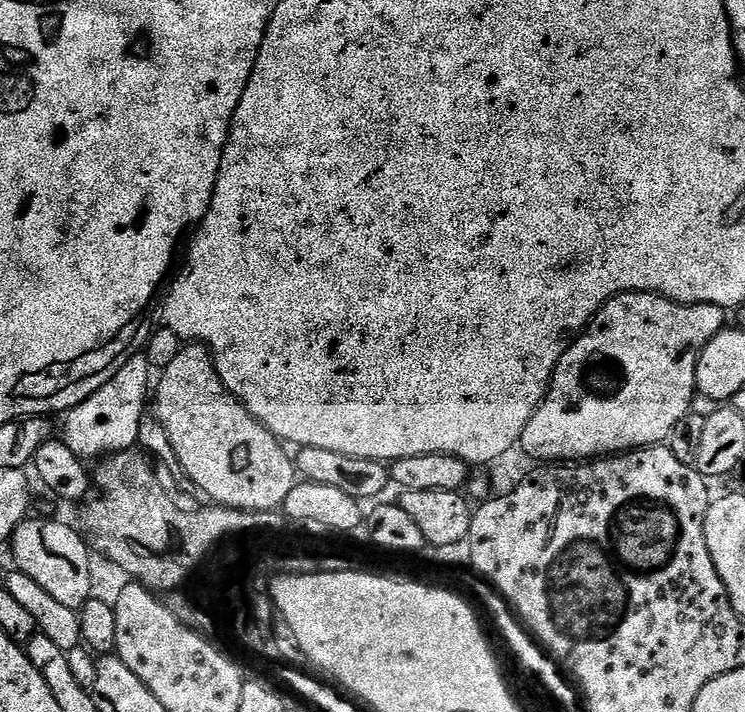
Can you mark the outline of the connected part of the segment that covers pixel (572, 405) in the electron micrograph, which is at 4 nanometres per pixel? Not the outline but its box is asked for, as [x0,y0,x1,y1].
[520,292,725,462]

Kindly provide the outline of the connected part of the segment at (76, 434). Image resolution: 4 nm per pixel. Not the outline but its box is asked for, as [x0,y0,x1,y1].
[62,352,152,458]

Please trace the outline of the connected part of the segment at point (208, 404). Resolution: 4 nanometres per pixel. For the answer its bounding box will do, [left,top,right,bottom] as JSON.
[154,342,298,512]

